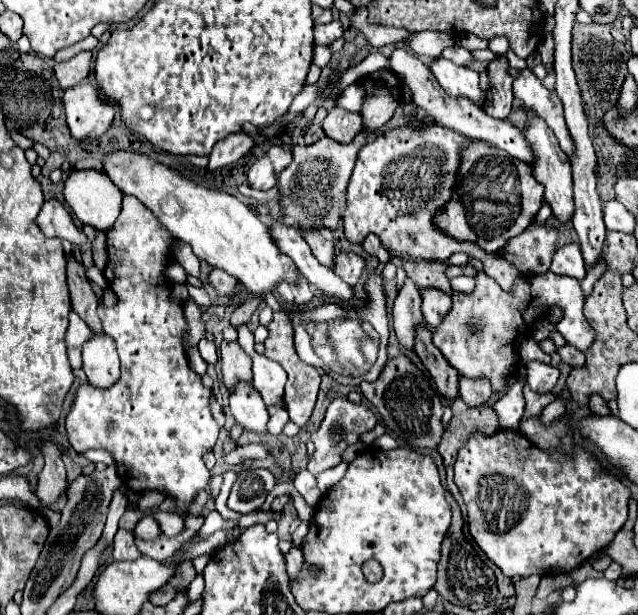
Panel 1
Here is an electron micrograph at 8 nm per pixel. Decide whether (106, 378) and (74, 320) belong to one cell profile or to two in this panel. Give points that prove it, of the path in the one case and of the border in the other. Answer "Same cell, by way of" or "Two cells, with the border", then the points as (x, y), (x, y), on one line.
Two cells, with the border (82, 368), (83, 347), (87, 344), (87, 341), (90, 341), (93, 338), (94, 334)

